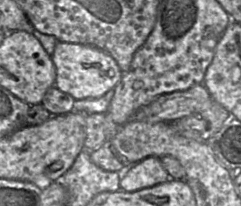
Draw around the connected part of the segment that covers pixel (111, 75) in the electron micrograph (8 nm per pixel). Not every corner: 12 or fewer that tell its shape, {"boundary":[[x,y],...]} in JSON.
{"boundary":[[58,41],[54,86],[75,100],[101,97],[122,79],[113,57]]}

